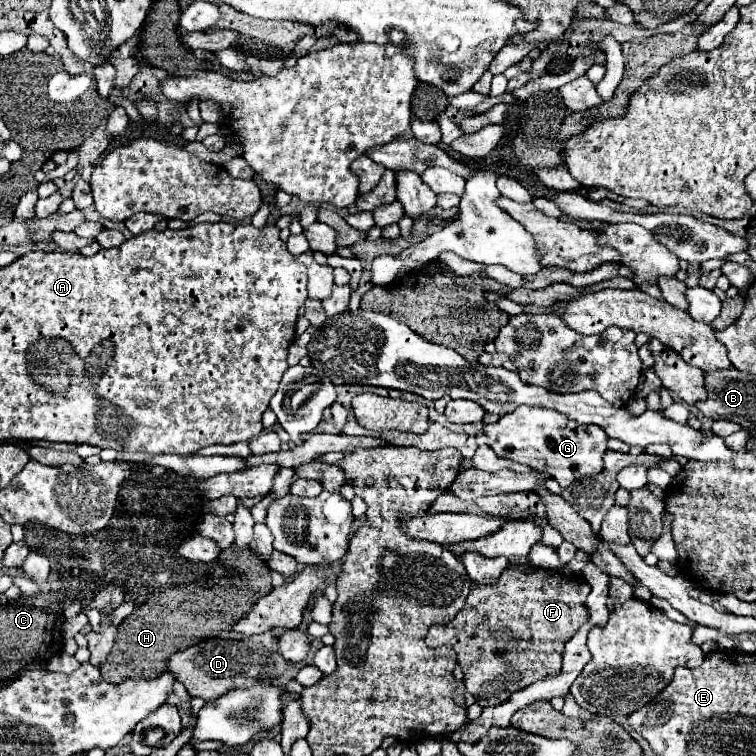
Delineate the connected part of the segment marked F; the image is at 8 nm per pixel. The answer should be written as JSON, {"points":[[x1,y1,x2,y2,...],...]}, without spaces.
{"points":[[506,568,494,584,472,584,466,604,458,616,448,624,432,626,426,644,430,648,450,644,456,652,458,666,464,672,466,690,478,700,480,706,498,706,500,702,506,702,512,692,522,690,544,676,558,674,564,644,576,634,578,626,588,620,588,610,584,606,588,594,590,586,586,580,568,578,558,570]]}

